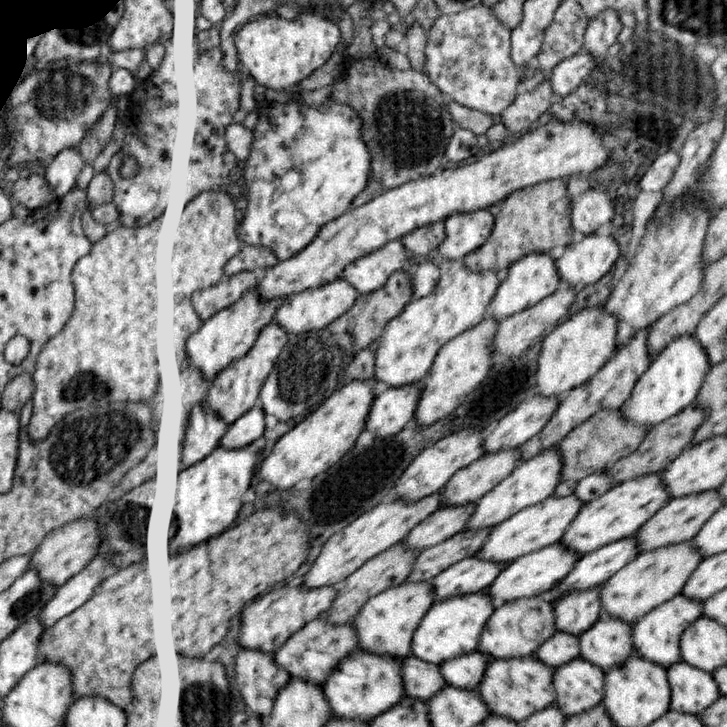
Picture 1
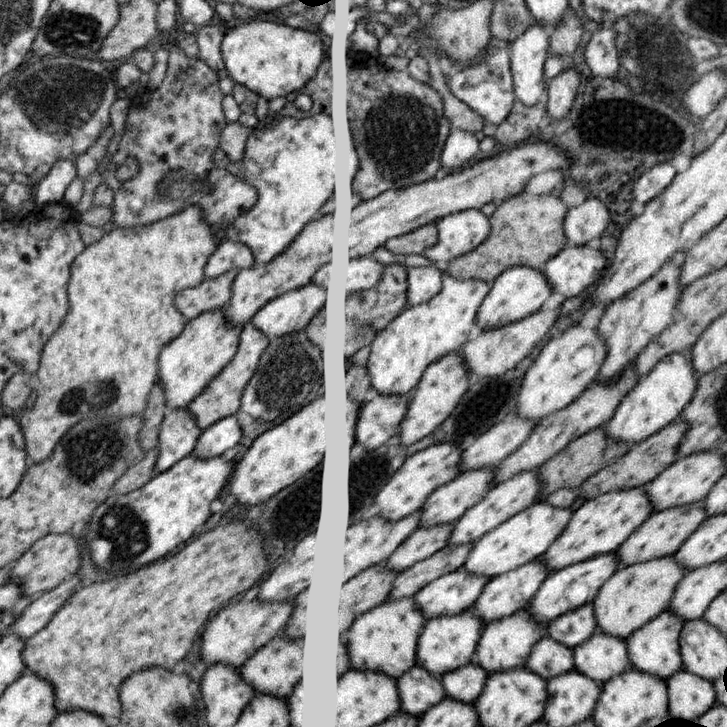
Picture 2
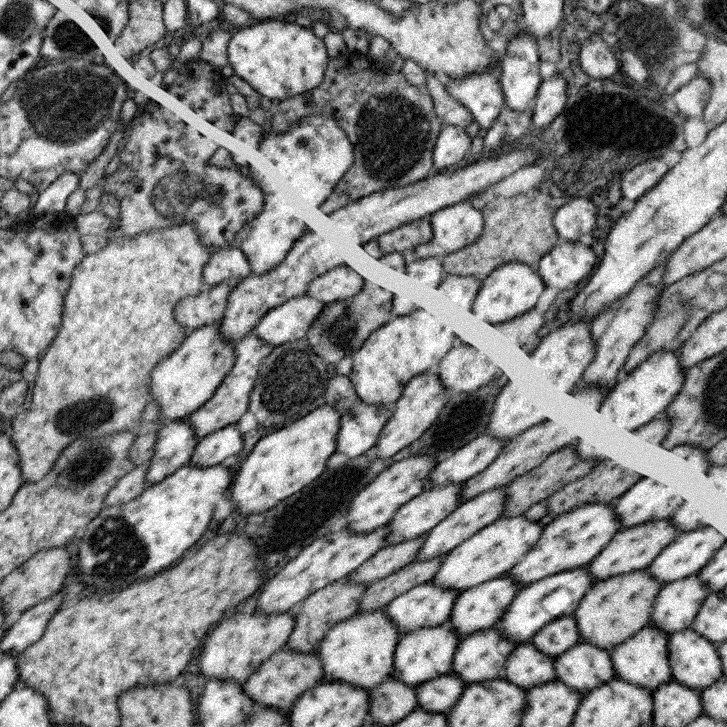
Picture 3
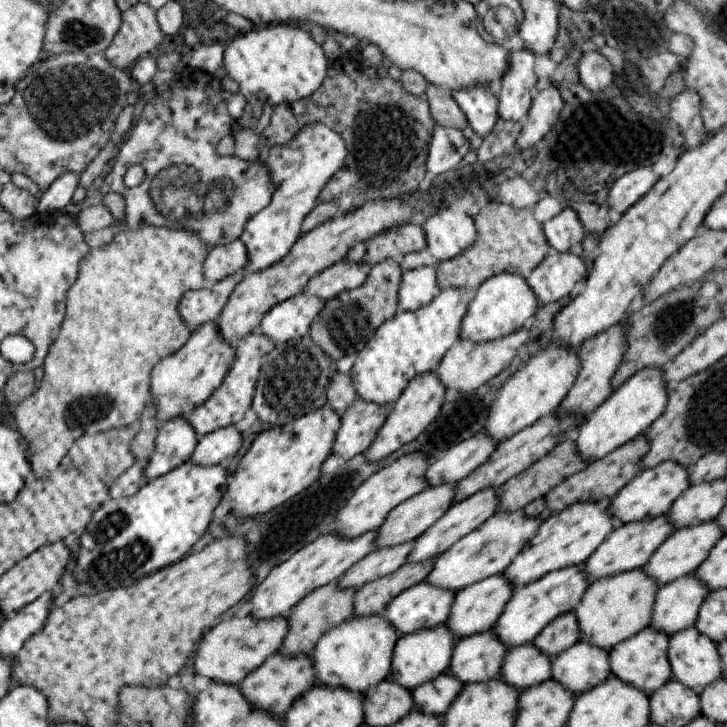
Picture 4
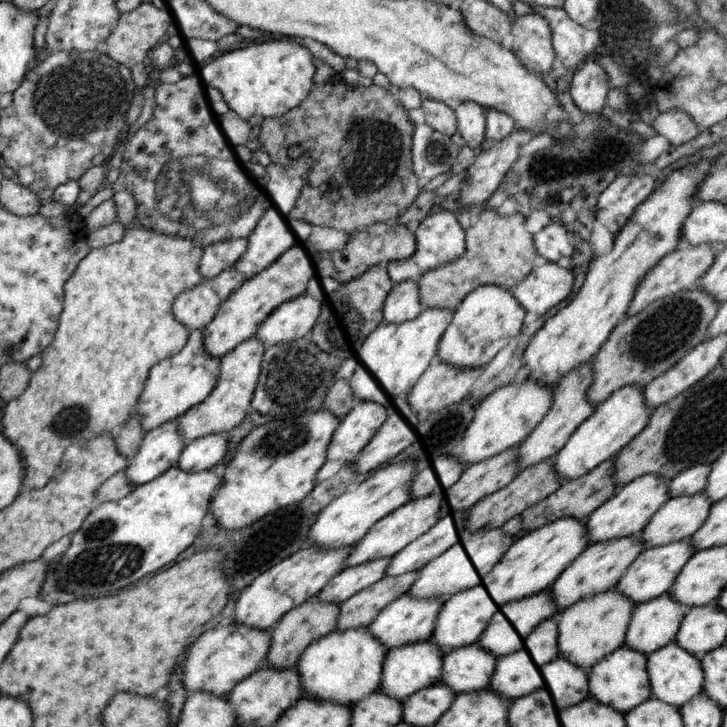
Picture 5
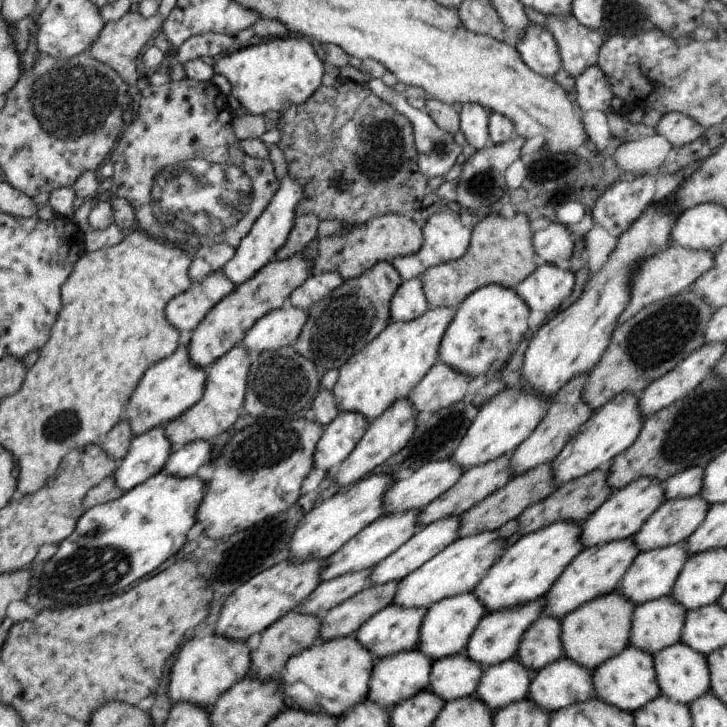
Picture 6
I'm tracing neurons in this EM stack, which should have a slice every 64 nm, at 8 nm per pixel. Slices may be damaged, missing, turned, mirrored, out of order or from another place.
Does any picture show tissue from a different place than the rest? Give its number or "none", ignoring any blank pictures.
none

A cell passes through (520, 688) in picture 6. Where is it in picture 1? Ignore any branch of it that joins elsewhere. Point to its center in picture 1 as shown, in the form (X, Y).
(561, 648)

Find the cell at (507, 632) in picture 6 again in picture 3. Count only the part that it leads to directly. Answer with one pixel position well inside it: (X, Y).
(556, 596)

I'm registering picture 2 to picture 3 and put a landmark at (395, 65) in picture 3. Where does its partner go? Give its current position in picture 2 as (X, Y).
(402, 66)

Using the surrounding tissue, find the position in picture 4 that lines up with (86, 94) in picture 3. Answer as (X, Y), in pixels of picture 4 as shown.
(90, 89)

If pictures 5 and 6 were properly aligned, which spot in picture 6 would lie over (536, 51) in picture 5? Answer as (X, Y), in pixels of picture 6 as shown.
(540, 49)

